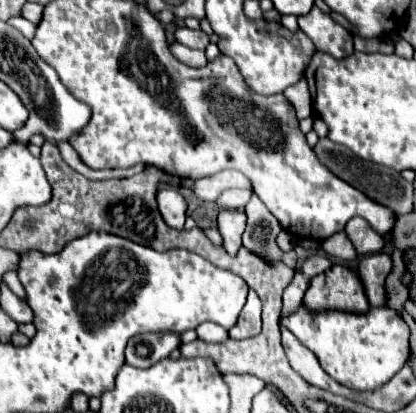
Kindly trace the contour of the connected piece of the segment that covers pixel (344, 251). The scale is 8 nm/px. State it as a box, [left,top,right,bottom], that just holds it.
[320,231,356,261]

